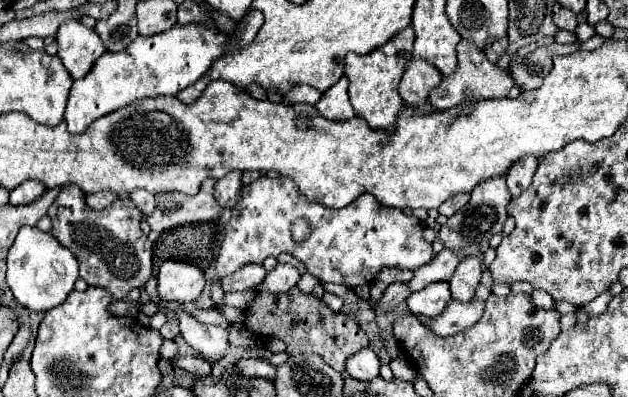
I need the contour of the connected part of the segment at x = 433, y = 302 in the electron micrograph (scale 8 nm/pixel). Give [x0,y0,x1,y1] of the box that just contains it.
[406,283,452,317]

